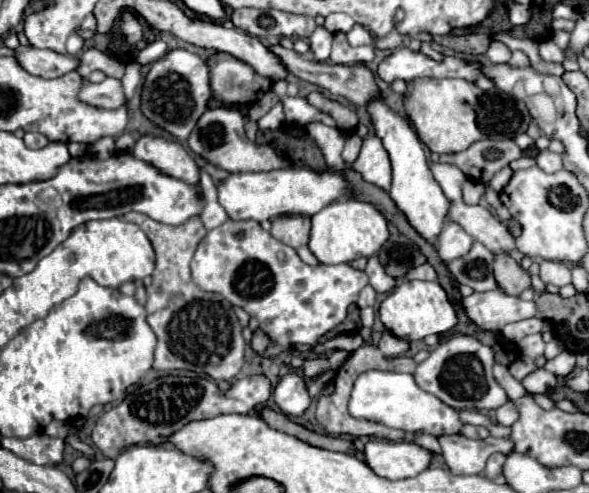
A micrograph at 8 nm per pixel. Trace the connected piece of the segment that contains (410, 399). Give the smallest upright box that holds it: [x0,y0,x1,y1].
[348,371,462,437]

